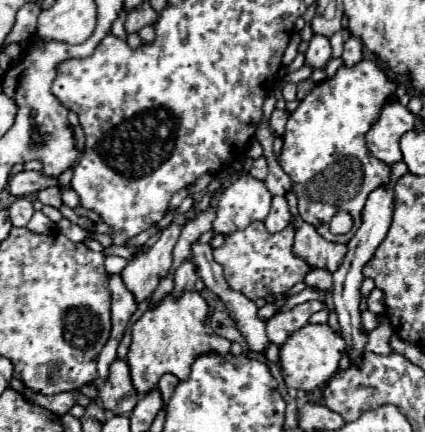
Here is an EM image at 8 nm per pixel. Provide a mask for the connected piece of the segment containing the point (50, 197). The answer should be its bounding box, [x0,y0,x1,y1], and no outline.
[40,186,62,208]

